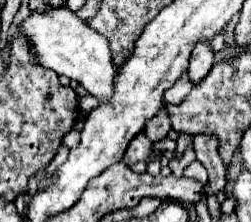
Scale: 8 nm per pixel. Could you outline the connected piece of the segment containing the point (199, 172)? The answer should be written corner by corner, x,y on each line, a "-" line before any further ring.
194,160
192,164
188,164
188,166
184,168
184,176
188,176
188,178
196,178
196,180
200,180
202,184
206,184
206,182
208,182
206,168
204,168
198,160

